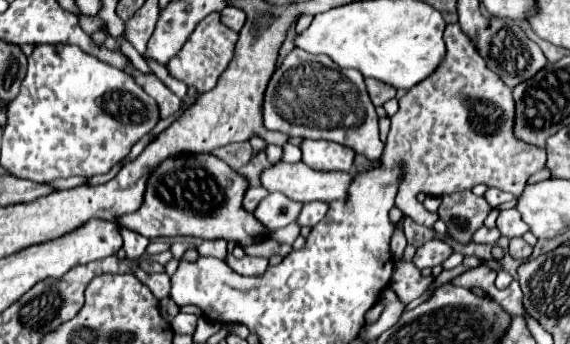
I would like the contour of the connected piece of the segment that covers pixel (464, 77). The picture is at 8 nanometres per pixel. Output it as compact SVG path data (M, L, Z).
M458 23L446 27L444 43L446 43L446 59L442 67L438 67L438 71L434 71L430 79L424 79L422 83L414 85L400 99L400 111L394 117L390 117L392 127L390 127L386 149L382 153L384 167L400 169L402 183L396 193L396 207L405 216L431 229L439 216L425 209L417 200L418 193L442 197L442 195L466 191L478 183L484 183L488 187L508 191L514 197L518 197L524 191L528 177L544 169L544 163L546 163L546 151L542 147L524 143L514 137L512 89L506 87L498 79L498 75L486 69L486 63L482 63L482 57L478 55L474 43L470 43L470 39L462 35Z

